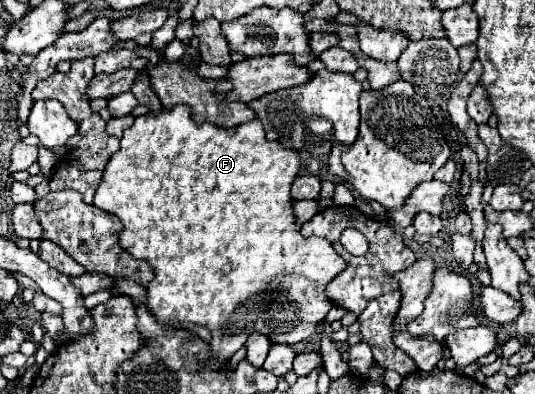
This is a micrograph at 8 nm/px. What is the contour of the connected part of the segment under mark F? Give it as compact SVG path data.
M171 107L169 111L159 109L159 111L149 111L145 115L135 117L135 123L123 131L121 137L121 149L111 155L103 179L95 191L95 207L113 213L121 219L125 225L119 243L125 251L129 251L135 259L145 259L149 265L155 269L155 279L147 287L147 307L155 315L159 323L167 321L193 321L199 325L209 327L213 333L211 341L211 351L215 351L221 359L231 359L231 355L243 347L245 339L251 333L263 333L273 339L273 343L285 343L285 345L295 345L303 339L307 339L315 327L325 321L329 309L333 307L331 299L325 295L325 287L335 275L339 275L347 263L343 257L333 249L333 245L327 239L321 237L303 237L301 231L295 227L295 211L293 211L293 197L291 197L291 185L299 177L301 171L301 159L297 149L281 147L275 141L269 141L265 137L265 129L259 119L253 119L249 123L237 125L233 129L223 129L223 127L213 127L211 123L193 123L191 119L191 109L189 107Z

